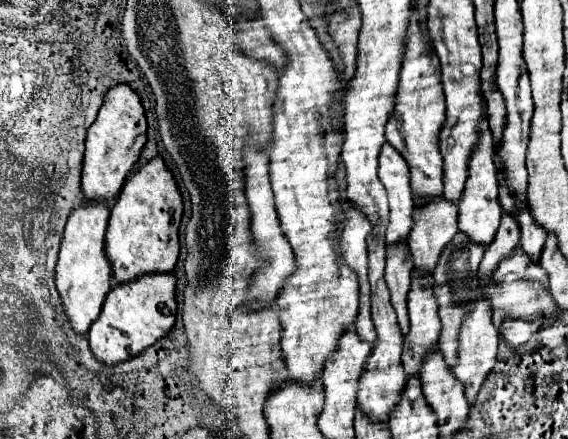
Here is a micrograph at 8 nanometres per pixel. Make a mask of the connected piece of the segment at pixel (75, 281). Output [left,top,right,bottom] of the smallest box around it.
[55,202,111,336]

